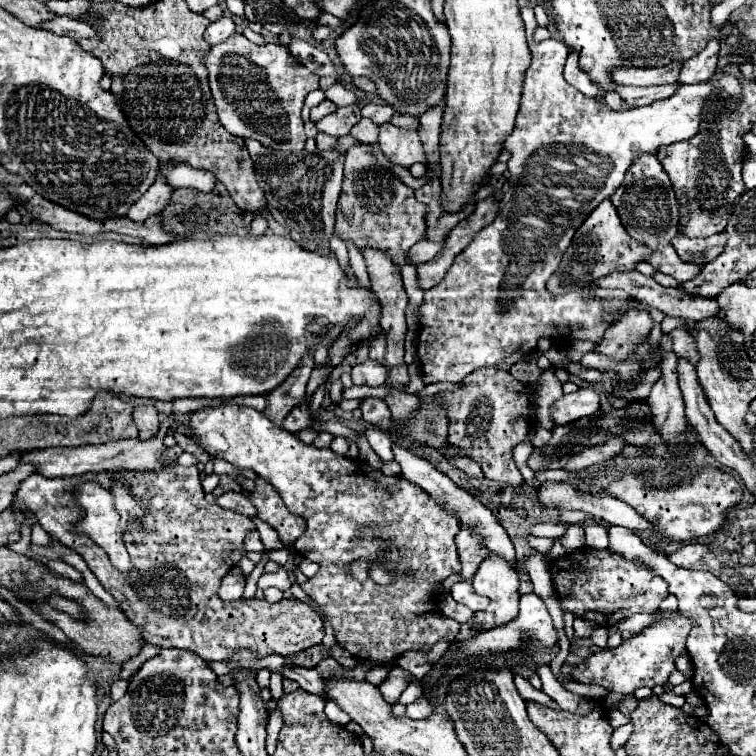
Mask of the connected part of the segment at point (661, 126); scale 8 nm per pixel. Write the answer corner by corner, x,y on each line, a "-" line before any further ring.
523,6
521,18
525,22
533,60
525,74
521,96
523,100
517,114
515,130
503,144
505,150
513,154
509,160
509,172
513,178
509,180
501,198
497,220
489,224
489,228
483,228
457,256
457,260
445,274
445,280
437,288
425,292
423,304
419,308
419,324
423,328
419,328
417,336
417,358
421,362
423,382
427,384
443,380
459,382
467,374
483,366
509,370
515,362
537,348
537,340
541,336
547,336
553,342
599,342
609,328
609,324
601,320
603,300
585,300
583,290
579,290
577,294
549,296
545,288
545,282
557,270
573,234
585,222
585,218
621,186
633,158
641,154
655,154
661,146
691,140
699,132
703,116
707,110
711,110
711,106
721,106
727,114
731,114
739,108
743,98
741,78
717,72
707,82
681,84
677,92
665,100
635,110
613,112
607,106
599,104
595,98
583,96
579,90
565,82
563,66
569,54
569,46
565,42
553,38
541,44
533,42
533,32
537,28
533,8

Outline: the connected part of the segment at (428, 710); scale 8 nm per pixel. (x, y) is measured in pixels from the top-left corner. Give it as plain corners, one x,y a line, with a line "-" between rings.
419,698
417,702
407,706
407,716
413,720
423,720
423,718
429,718
431,714
433,714
433,706
425,698

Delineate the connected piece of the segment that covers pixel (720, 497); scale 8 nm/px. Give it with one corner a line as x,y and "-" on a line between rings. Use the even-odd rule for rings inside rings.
705,466
703,472
697,478
693,478
691,484
681,484
669,490
653,488
643,474
627,474
609,486
609,494
619,500
625,500
645,520
655,524
659,536
683,542
711,536
713,532
717,532
723,524
727,510
741,502
743,490
733,476

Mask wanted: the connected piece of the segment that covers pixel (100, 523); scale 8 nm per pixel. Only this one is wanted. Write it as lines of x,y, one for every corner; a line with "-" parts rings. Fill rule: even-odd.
87,482
85,486
77,488
75,500
87,512
85,518
75,526
77,532
87,534
97,546
101,546
109,554
109,558
111,558
111,562
113,562
113,566
117,570
121,570
121,572
133,570
131,560
129,560
129,554
127,554
125,544
123,544
121,538
123,538
123,532
125,532
127,524
131,520
139,520
139,516
143,516
143,506
137,504
135,496
131,496
129,488
125,488
125,486
113,486
111,490
105,490
101,486
97,486
95,482

